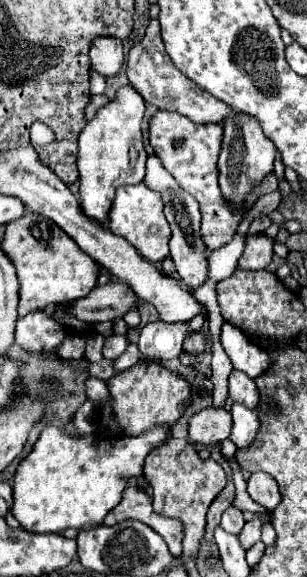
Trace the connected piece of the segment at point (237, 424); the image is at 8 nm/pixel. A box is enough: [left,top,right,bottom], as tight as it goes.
[231,402,259,448]

